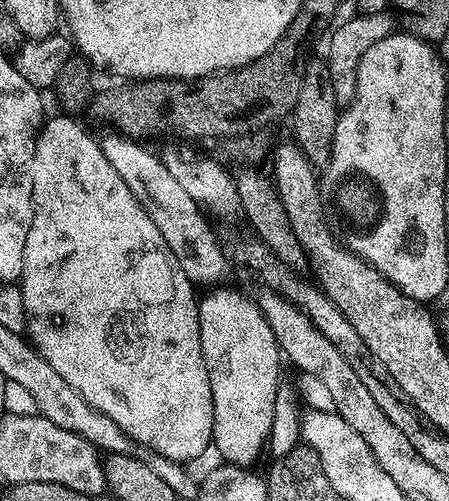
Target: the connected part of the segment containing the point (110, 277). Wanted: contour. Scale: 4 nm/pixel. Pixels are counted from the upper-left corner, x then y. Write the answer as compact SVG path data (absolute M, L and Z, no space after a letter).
M59 114L53 118L45 119L40 133L36 136L36 145L34 146L34 162L32 163L32 201L34 202L34 218L30 222L30 234L26 234L26 250L24 251L24 265L20 271L20 279L18 287L22 290L22 302L24 303L24 319L26 321L26 336L32 347L38 349L42 354L42 358L46 358L46 362L50 362L50 366L54 366L54 370L58 370L58 374L62 374L62 378L66 378L66 382L70 382L70 386L74 386L74 390L78 390L78 394L82 394L82 398L86 398L86 402L94 410L98 410L102 414L106 414L114 420L130 437L135 440L141 449L148 452L157 452L171 460L181 462L189 462L198 457L202 450L206 449L208 444L212 443L212 427L214 426L214 402L212 401L212 387L210 386L210 378L206 370L206 362L202 358L202 338L200 337L200 327L198 326L198 292L194 287L192 280L186 278L186 274L182 270L182 266L178 266L178 262L174 258L174 254L170 250L170 246L166 246L166 238L162 238L161 232L158 231L158 226L154 226L154 222L150 219L150 214L146 214L146 210L142 210L142 206L138 202L138 198L134 198L134 194L130 194L130 186L126 186L126 182L122 182L122 178L118 175L118 170L114 170L114 166L110 162L106 162L106 154L102 154L100 149L100 140L97 137L92 137L82 125L79 124L79 119L73 118L68 114Z

